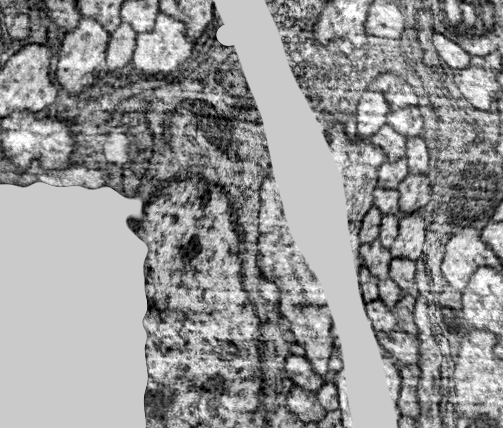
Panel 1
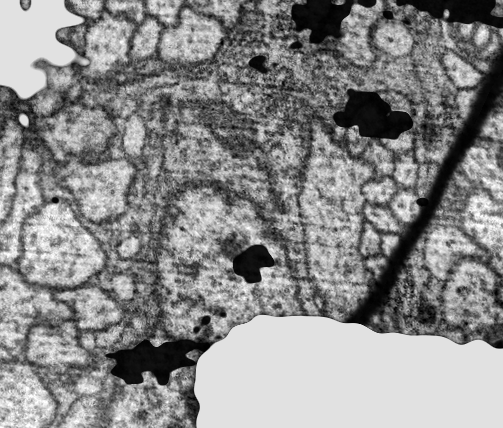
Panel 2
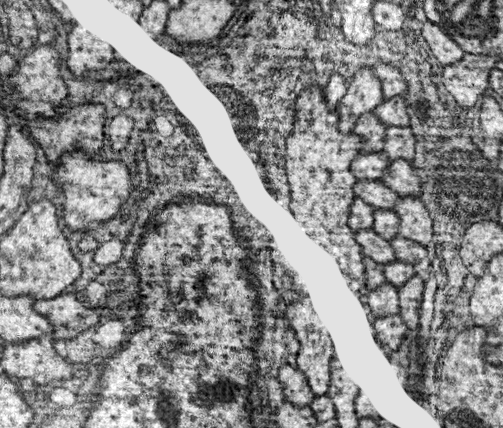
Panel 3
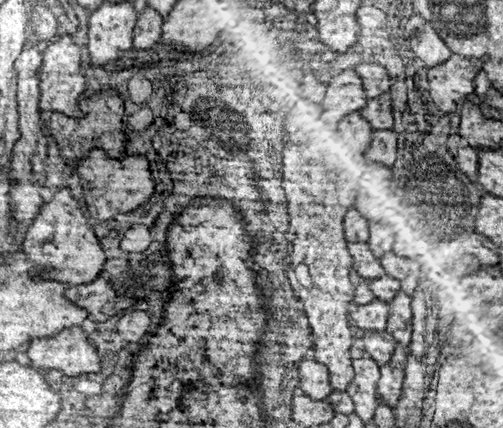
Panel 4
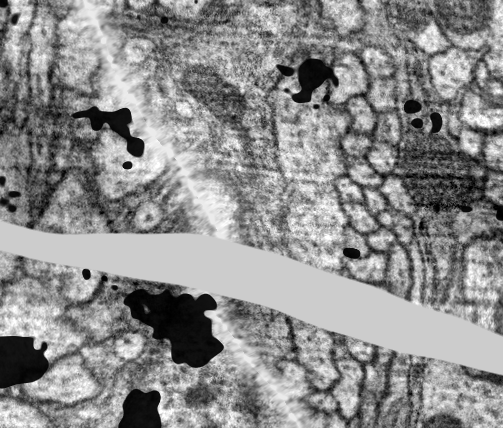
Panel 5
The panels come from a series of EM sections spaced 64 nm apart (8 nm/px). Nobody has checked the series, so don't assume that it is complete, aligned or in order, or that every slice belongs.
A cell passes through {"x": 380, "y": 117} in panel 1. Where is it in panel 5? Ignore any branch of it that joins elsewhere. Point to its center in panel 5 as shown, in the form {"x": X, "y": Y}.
{"x": 348, "y": 78}

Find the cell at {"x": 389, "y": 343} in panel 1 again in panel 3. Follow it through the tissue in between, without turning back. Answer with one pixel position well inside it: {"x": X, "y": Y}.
{"x": 391, "y": 331}

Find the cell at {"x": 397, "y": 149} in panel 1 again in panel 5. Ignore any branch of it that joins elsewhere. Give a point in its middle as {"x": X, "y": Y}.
{"x": 365, "y": 118}

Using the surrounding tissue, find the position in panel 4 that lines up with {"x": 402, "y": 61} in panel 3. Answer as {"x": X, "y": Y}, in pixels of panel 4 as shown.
{"x": 385, "y": 65}

